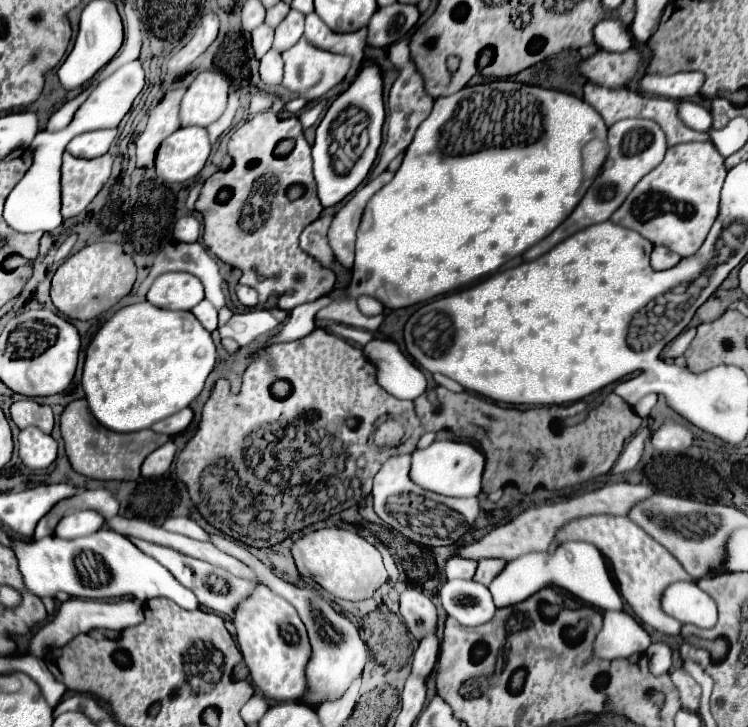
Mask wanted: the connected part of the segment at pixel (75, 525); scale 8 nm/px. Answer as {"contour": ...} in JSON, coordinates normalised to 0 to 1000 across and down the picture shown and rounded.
{"contour":[[[112,702],[112,704],[99,704],[86,710],[72,729],[75,740],[107,740],[107,737],[118,737],[128,729],[134,729],[139,724],[139,713],[123,702]]]}

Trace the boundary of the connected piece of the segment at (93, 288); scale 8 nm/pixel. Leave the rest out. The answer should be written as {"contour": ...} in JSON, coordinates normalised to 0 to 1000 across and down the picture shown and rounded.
{"contour":[[[126,333],[112,338],[107,347],[94,352],[72,377],[70,385],[70,415],[91,437],[123,440],[158,418],[182,385],[182,366],[176,352],[163,344],[163,336]]]}

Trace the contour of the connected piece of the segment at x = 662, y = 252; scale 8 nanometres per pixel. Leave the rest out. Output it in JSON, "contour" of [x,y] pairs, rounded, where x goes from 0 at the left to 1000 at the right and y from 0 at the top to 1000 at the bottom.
{"contour":[[[877,338],[872,347],[872,369],[874,371],[893,371],[909,360],[909,349],[898,349],[890,338]]]}

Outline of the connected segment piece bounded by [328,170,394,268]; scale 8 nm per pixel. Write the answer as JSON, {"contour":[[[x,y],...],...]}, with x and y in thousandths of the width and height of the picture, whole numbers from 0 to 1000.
{"contour":[[[511,237],[505,245],[495,248],[492,253],[487,253],[471,272],[468,278],[460,281],[460,286],[447,297],[441,316],[439,316],[439,333],[447,344],[447,352],[452,358],[452,363],[457,363],[460,369],[471,369],[473,363],[473,333],[476,333],[476,316],[487,292],[489,278],[524,248],[524,237]]]}

